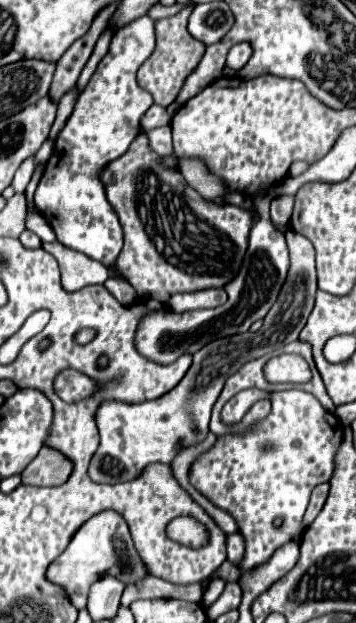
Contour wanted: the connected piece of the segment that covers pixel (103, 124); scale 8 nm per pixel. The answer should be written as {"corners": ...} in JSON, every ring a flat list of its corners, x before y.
{"corners":[[148,16,132,20,132,24,114,32,108,54,100,60,88,86,78,96,72,116,56,138,54,154,50,156,34,194,34,202,42,216,48,218,58,242,102,262,108,268,110,278,120,280,124,280,124,276,120,276,112,264,116,264,116,256,122,248,122,228,116,212,106,200,98,174,110,160,122,156,142,132,140,118,152,106,152,96,136,84,136,70,152,50,154,20]]}

